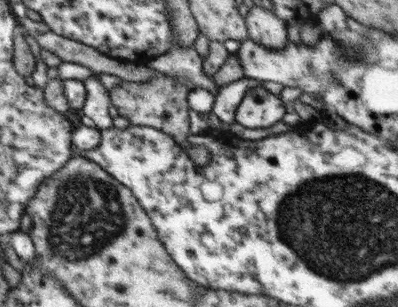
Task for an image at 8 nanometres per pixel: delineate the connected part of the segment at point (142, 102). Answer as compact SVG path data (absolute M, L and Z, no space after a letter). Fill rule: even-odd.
M152 71L150 78L144 81L123 80L114 89L107 90L111 97L111 103L118 109L119 115L126 117L132 125L153 126L162 130L174 141L178 142L189 154L196 165L206 165L210 161L209 151L204 146L191 146L188 141L190 132L190 113L188 96L190 86L182 84L170 76Z

